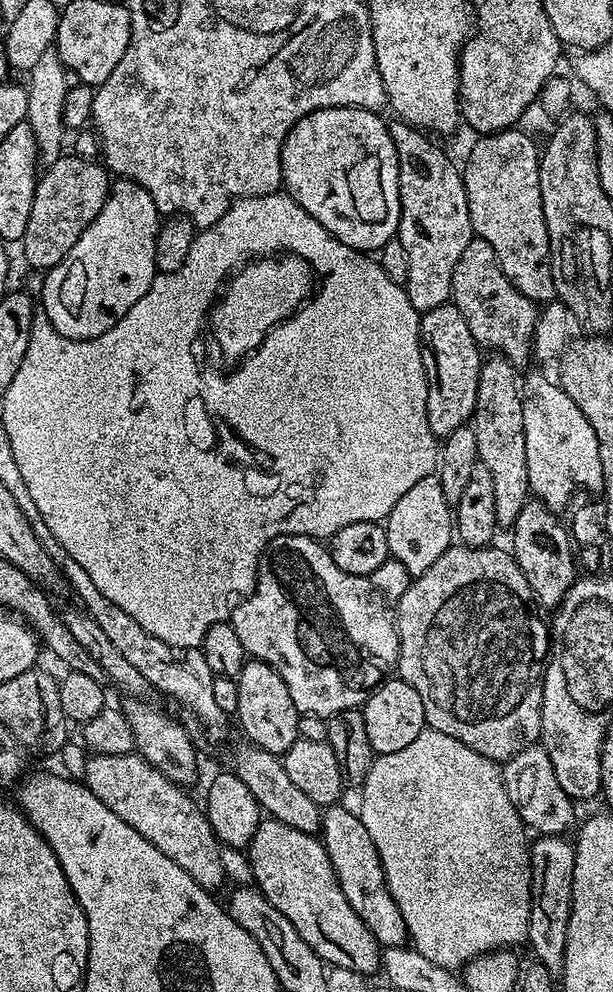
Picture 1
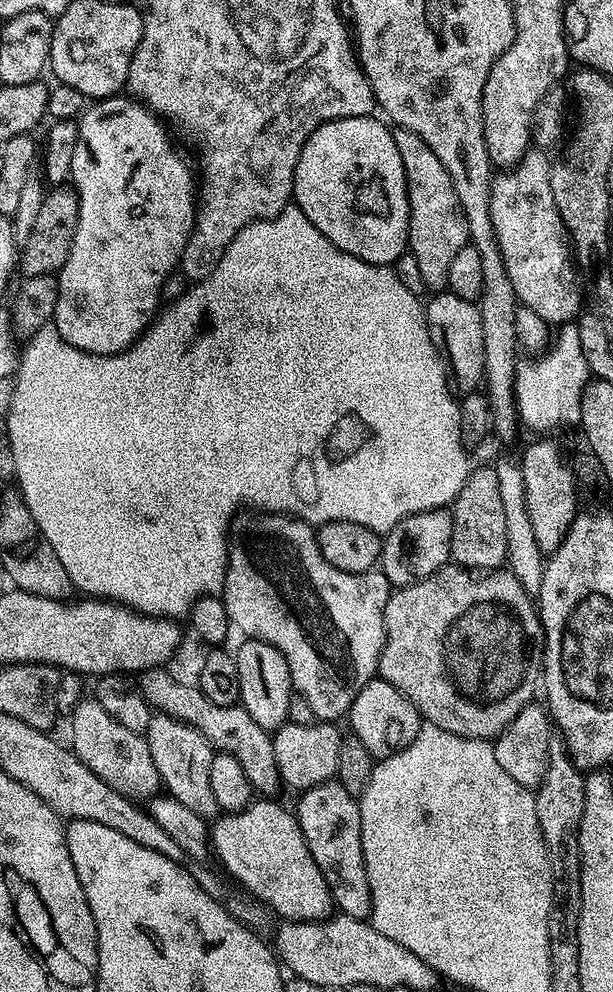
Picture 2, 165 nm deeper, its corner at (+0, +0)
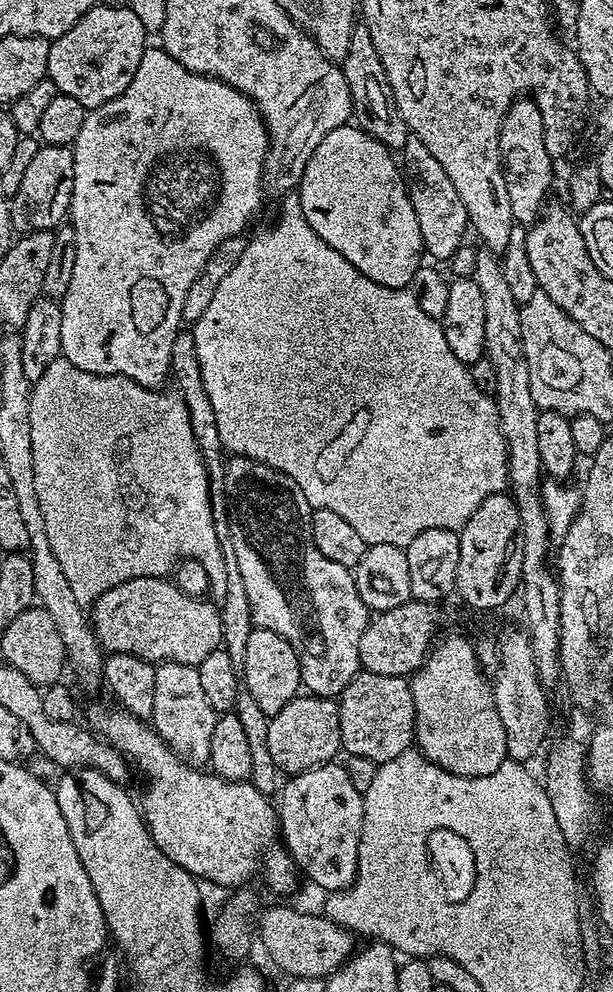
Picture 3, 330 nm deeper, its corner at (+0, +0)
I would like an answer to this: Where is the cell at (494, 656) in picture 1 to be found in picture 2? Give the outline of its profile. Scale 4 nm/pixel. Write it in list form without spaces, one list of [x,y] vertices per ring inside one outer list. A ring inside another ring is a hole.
[[[445,566],[440,568],[433,574],[433,576],[428,576],[424,580],[418,581],[417,584],[411,584],[410,586],[406,586],[405,588],[398,588],[395,589],[389,595],[388,601],[386,602],[386,610],[384,611],[384,649],[382,650],[382,654],[380,655],[380,667],[378,669],[378,676],[379,679],[386,680],[393,684],[404,696],[408,697],[409,700],[412,701],[413,704],[416,705],[418,711],[420,711],[421,717],[427,723],[433,724],[434,726],[438,726],[442,730],[450,730],[452,734],[458,734],[459,736],[465,736],[466,738],[474,738],[475,740],[486,740],[491,741],[493,738],[500,735],[501,732],[507,728],[508,724],[511,722],[512,719],[515,718],[521,710],[527,704],[533,703],[534,697],[532,696],[536,692],[538,692],[538,685],[541,683],[542,680],[542,663],[540,664],[540,660],[536,657],[536,636],[538,640],[538,633],[541,631],[542,625],[538,619],[538,608],[537,605],[534,603],[533,597],[532,600],[530,597],[529,589],[525,588],[523,584],[520,583],[520,579],[513,574],[510,570],[488,570],[485,571],[483,574],[477,574],[475,571],[469,570],[467,568],[461,568],[459,566]]]

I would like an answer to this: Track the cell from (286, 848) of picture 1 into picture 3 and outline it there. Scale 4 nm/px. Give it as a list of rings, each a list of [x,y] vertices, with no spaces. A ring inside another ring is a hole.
[[[100,708],[92,716],[91,727],[108,743],[121,752],[124,759],[140,767],[142,775],[148,779],[144,788],[142,815],[152,841],[166,854],[166,858],[182,866],[191,876],[212,884],[221,884],[227,890],[235,890],[249,883],[248,879],[264,864],[264,880],[276,892],[295,893],[298,888],[298,869],[287,848],[278,844],[278,812],[273,801],[263,796],[251,782],[223,780],[211,770],[201,770],[181,760],[177,752],[163,740],[147,719],[123,710],[111,712]]]

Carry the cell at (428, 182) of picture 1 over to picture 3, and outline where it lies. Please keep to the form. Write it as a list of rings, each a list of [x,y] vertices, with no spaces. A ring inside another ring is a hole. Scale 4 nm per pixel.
[[[415,134],[409,135],[402,149],[402,175],[414,214],[418,214],[418,230],[422,230],[425,253],[436,260],[451,261],[454,250],[465,243],[464,231],[467,233],[470,228],[466,206],[462,206],[462,198],[458,198],[458,190],[454,190],[454,182],[450,182],[446,170],[442,170],[442,162],[438,162],[438,158],[434,158],[434,154],[422,146]]]

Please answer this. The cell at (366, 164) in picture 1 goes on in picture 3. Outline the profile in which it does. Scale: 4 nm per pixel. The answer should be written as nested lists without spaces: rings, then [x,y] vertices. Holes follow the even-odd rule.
[[[345,126],[338,130],[330,130],[330,134],[326,134],[326,138],[322,138],[322,142],[314,150],[314,154],[310,158],[310,162],[306,166],[306,170],[302,174],[298,185],[298,195],[300,198],[299,215],[305,224],[309,224],[322,239],[334,250],[338,250],[338,254],[342,254],[342,258],[346,258],[346,262],[350,262],[359,272],[366,274],[366,278],[370,278],[374,282],[378,282],[380,286],[390,286],[391,288],[408,288],[411,285],[414,274],[421,268],[422,260],[420,256],[425,255],[424,243],[422,242],[422,230],[418,230],[418,214],[414,214],[414,206],[408,197],[406,181],[402,175],[401,169],[398,167],[393,153],[382,142],[378,142],[370,134],[366,134],[358,126]]]

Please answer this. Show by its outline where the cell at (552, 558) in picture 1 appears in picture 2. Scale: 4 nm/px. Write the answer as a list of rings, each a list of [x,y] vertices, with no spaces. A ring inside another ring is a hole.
[[[550,440],[532,443],[520,457],[523,470],[523,488],[526,490],[527,513],[530,514],[535,541],[546,554],[555,552],[565,538],[577,512],[578,481],[571,465],[564,460],[559,448]]]

